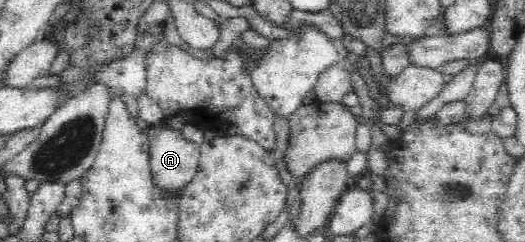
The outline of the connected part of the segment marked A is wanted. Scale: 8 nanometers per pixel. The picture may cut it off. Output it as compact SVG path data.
M161 122L151 125L146 132L148 161L152 188L159 201L178 201L183 191L198 172L199 146L186 140L179 130L172 130Z

